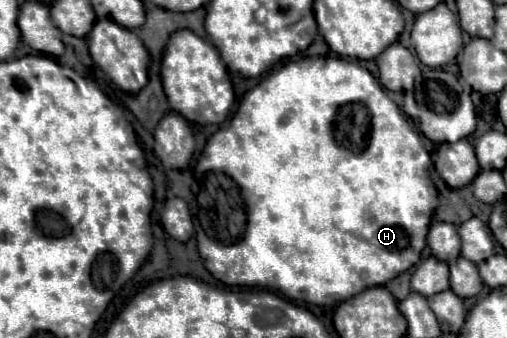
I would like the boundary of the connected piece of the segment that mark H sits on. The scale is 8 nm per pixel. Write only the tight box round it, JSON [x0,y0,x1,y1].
[195,57,439,307]

